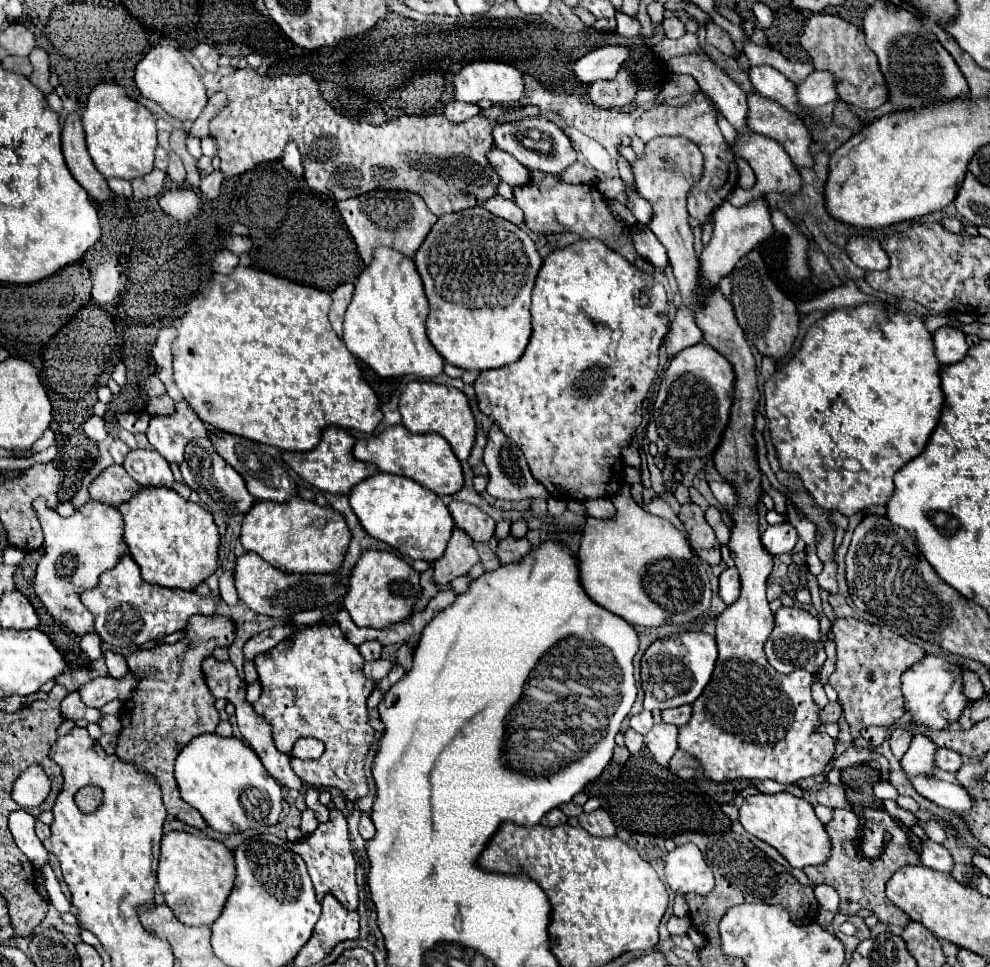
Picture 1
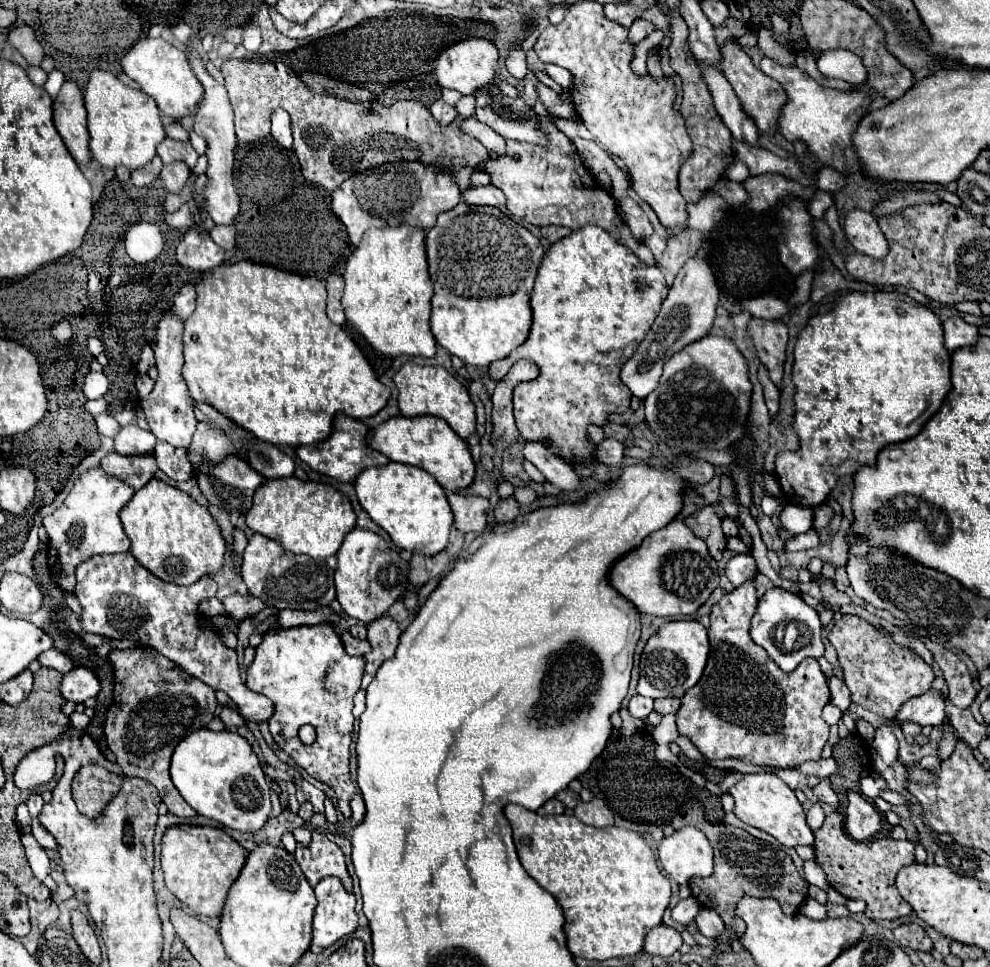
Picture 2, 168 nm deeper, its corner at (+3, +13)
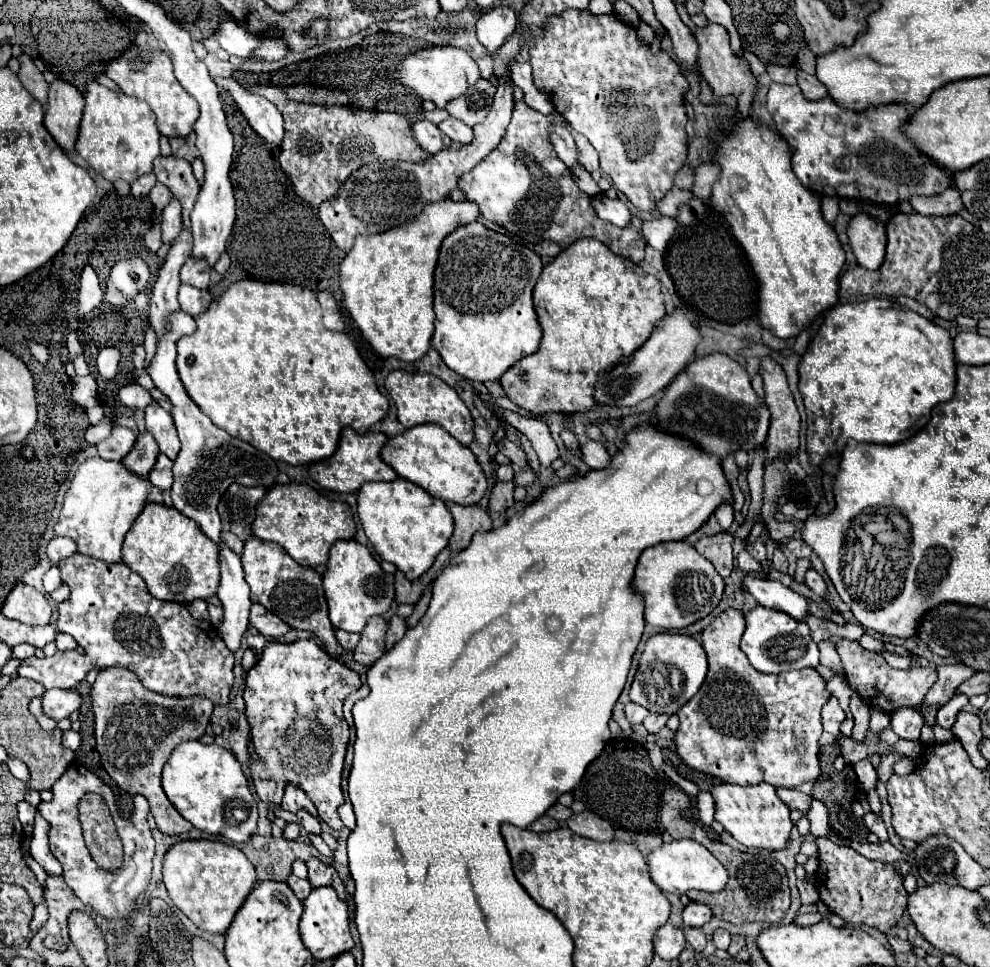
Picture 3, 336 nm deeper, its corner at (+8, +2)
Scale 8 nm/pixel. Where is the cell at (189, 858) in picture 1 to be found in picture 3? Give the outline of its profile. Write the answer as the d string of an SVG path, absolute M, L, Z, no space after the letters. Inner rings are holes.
M178 841L164 855L164 885L174 905L200 929L224 933L232 923L238 907L244 903L252 885L258 881L254 865L234 845L220 841Z

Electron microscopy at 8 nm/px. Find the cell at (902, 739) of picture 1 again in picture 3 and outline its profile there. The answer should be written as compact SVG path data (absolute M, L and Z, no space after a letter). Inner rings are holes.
M958 663L958 665L942 665L936 671L938 671L938 681L930 687L930 691L928 691L926 699L924 699L924 707L930 707L932 703L936 707L946 705L954 697L960 683L974 675L974 671L968 669L962 663Z

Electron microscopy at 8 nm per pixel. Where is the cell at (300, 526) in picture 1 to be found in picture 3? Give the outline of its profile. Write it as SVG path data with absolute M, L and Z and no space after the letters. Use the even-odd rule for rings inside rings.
M298 483L274 485L268 489L264 499L256 505L256 519L252 523L254 537L278 543L298 565L304 567L324 565L328 561L330 547L340 539L352 539L354 533L356 523L348 503L332 501L316 489Z

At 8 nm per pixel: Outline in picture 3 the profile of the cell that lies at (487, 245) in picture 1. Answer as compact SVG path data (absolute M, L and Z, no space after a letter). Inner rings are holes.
M474 221L460 225L440 245L438 265L434 269L434 335L432 347L440 353L444 363L458 375L470 381L496 381L518 359L538 349L542 329L532 305L532 289L542 273L540 257L526 245L516 243L512 237L488 229L484 223ZM480 267L502 267L504 275L478 275Z

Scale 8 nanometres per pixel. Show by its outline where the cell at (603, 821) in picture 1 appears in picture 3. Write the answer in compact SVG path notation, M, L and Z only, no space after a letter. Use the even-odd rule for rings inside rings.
M582 811L578 815L572 815L568 819L568 827L572 833L594 839L594 841L612 841L614 839L614 827L598 817L594 811Z

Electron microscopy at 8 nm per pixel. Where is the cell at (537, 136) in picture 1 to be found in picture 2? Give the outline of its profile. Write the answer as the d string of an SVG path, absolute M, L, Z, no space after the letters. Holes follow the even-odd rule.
M495 84L483 86L481 90L475 92L475 116L477 116L479 122L487 124L489 128L493 128L503 138L547 146L545 134L537 130L537 114L533 112L533 108L527 106L527 104L523 104L523 100L513 100L513 98L505 96L503 92L497 90Z

